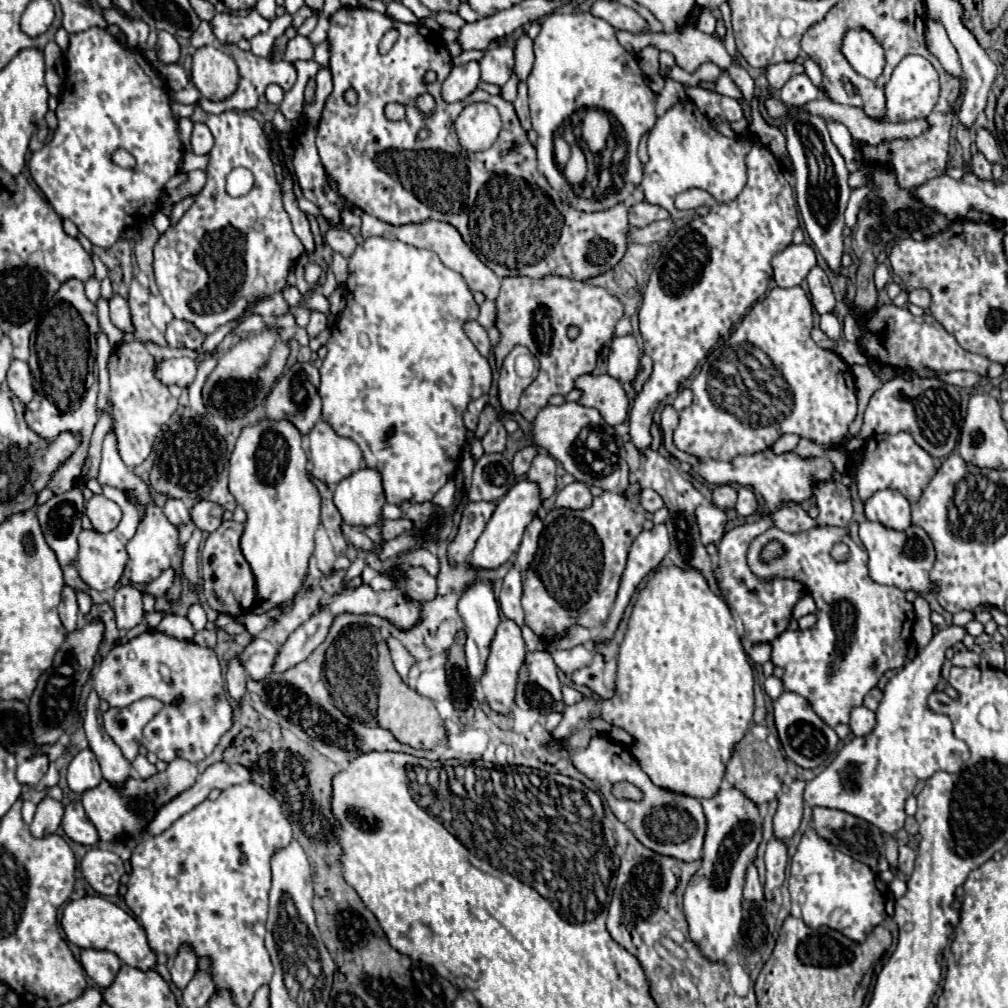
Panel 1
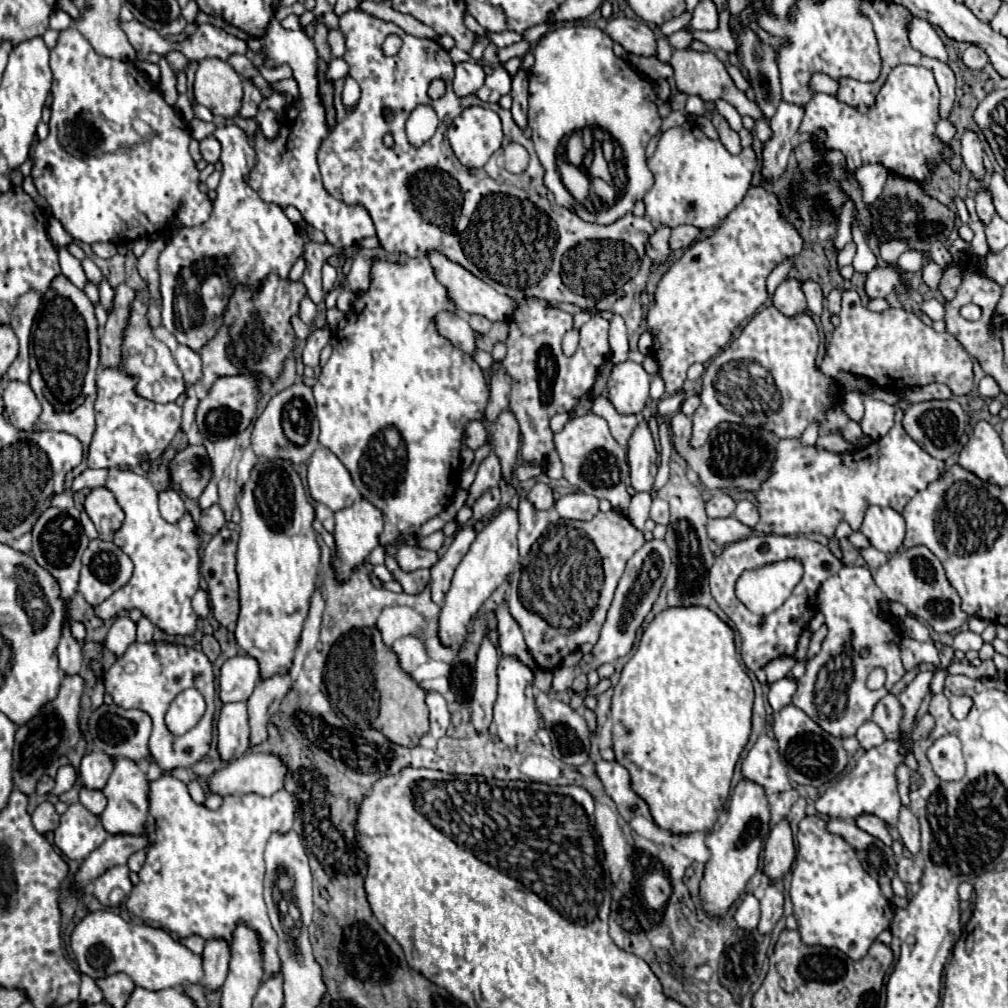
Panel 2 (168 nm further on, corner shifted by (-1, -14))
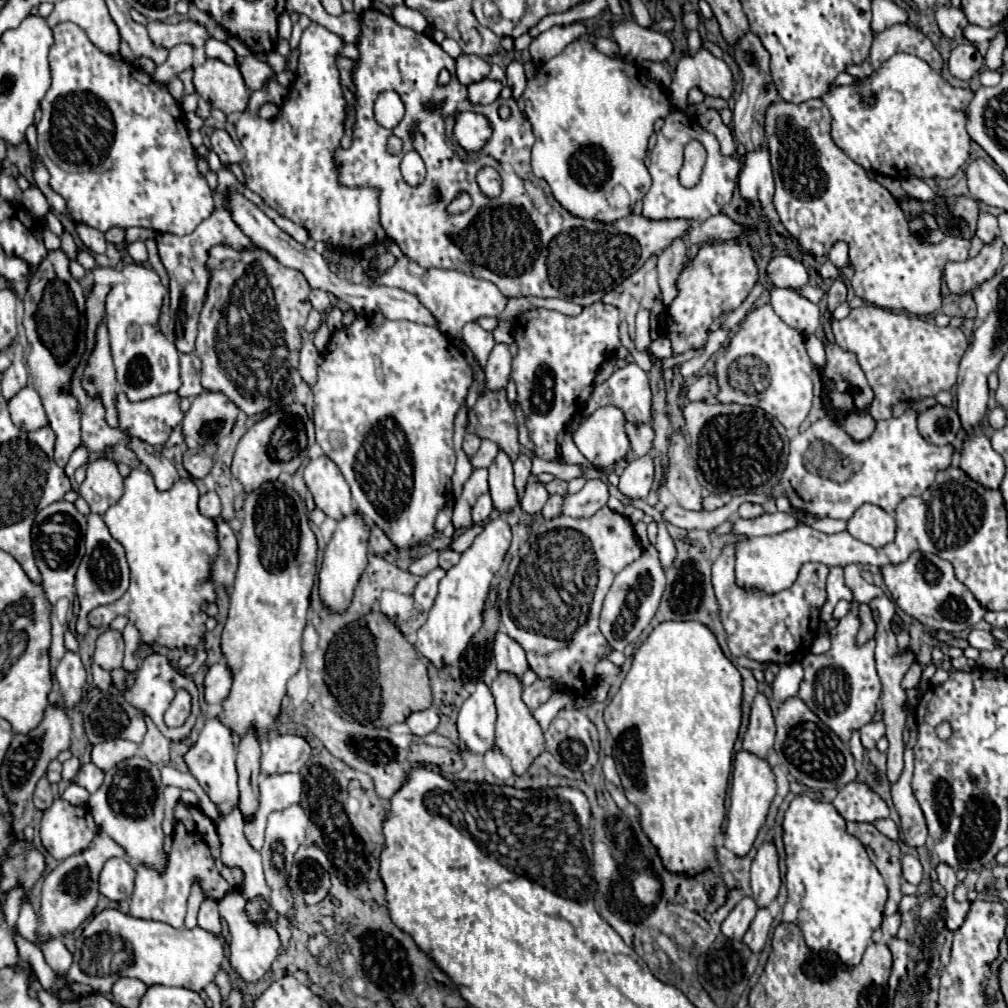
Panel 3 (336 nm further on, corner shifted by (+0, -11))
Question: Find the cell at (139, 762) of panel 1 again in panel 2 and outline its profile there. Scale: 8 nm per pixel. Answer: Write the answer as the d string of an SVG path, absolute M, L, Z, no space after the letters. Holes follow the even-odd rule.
M163 775L157 781L149 781L149 813L155 819L155 843L147 851L147 859L139 871L139 883L133 887L127 909L139 923L171 933L173 939L183 941L191 935L203 939L225 939L231 943L237 925L247 925L261 939L263 981L271 979L279 971L277 935L269 923L267 907L263 901L263 877L265 861L263 851L273 833L294 830L302 834L303 821L297 813L293 799L287 791L277 791L271 797L261 795L233 795L225 797L217 811L207 809L191 799L187 785L175 777Z

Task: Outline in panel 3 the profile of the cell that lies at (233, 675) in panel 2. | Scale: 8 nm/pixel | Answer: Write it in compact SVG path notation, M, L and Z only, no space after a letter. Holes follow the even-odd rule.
M224 662L210 666L204 678L204 700L208 702L208 706L220 706L230 692L230 684L232 684L232 674Z

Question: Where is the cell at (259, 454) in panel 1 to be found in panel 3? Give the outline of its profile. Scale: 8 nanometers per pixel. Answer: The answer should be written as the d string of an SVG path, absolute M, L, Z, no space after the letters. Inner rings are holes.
M266 482L258 490L250 492L244 502L244 526L238 540L238 570L230 590L228 620L222 630L220 650L226 666L232 672L232 688L222 702L218 720L232 730L236 738L242 738L254 730L260 742L268 740L272 724L280 712L280 702L286 696L286 682L302 666L302 632L306 626L310 590L316 576L316 538L308 526L302 498L282 482Z

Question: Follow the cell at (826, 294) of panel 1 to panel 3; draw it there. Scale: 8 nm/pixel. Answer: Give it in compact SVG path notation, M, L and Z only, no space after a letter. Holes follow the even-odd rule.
M776 256L768 262L766 268L768 278L778 288L800 288L808 284L808 272L802 262L790 258L790 256Z

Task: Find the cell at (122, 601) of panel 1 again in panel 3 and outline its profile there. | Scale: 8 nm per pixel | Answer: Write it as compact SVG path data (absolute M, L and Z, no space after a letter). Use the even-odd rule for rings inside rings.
M104 630L96 640L94 662L98 666L102 666L104 670L112 672L112 670L122 666L122 656L124 656L122 634L114 632L114 630Z

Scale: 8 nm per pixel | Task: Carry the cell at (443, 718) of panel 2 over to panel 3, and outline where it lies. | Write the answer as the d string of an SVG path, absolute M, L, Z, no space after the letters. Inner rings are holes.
M432 706L432 708L422 710L422 712L412 712L412 716L408 716L404 722L408 724L408 728L410 728L410 732L414 736L426 736L426 734L436 730L438 714L436 714L436 710Z

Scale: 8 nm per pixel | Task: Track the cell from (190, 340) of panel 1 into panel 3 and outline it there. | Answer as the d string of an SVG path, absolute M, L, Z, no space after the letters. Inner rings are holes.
M180 354L180 378L182 386L178 390L184 398L196 398L204 392L200 384L200 358L196 354Z

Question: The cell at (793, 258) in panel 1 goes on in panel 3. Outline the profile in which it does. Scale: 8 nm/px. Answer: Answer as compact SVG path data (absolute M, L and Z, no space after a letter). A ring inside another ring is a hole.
M772 288L772 308L788 326L802 330L804 334L812 334L818 328L818 306L796 294L794 290Z

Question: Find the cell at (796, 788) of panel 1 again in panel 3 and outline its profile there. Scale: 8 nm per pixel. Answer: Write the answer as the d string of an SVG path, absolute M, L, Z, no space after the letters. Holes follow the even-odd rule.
M772 842L762 844L758 854L752 860L750 870L750 888L752 898L758 908L766 908L780 890L780 870L778 870L778 852Z

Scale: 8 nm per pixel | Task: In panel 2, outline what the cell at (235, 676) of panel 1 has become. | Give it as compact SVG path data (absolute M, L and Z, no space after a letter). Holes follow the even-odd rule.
M225 703L217 721L217 749L221 757L241 757L249 749L249 713L245 703Z

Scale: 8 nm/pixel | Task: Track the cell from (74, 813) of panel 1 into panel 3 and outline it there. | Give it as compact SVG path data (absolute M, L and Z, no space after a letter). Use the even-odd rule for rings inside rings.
M62 798L52 802L52 808L44 810L40 822L40 840L50 856L64 860L76 852L82 852L92 842L98 826L86 806L74 806Z

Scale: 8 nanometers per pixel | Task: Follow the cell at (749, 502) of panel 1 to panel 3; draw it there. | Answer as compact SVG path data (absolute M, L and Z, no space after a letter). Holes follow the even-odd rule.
M742 504L740 510L738 510L740 518L756 518L756 516L762 516L762 514L764 514L762 504Z

